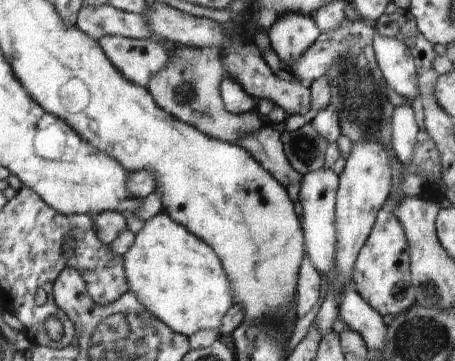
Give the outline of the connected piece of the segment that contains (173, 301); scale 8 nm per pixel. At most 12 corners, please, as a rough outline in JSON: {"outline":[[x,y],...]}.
{"outline":[[166,212],[122,256],[130,292],[190,338],[235,306],[215,250]]}

